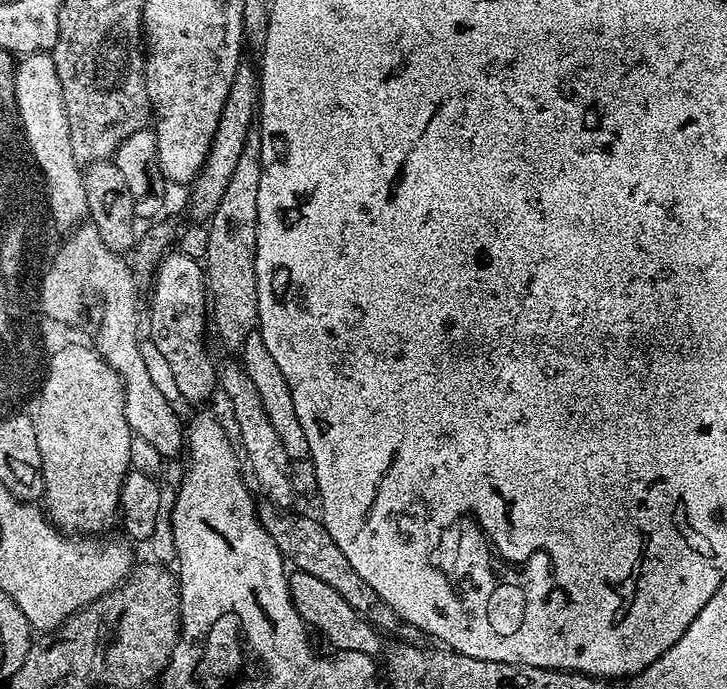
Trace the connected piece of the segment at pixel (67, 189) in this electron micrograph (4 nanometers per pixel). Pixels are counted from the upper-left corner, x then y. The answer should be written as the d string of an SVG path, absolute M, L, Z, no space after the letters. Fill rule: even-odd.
M31 52L23 57L15 65L10 92L15 97L23 142L35 166L37 164L44 175L44 188L48 191L48 208L52 211L52 220L63 230L71 230L88 216L86 186L81 165L77 164L73 151L70 150L62 84L58 82L51 55L47 52Z

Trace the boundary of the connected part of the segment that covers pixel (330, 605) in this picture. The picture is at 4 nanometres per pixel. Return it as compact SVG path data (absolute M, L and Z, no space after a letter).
M293 569L288 575L288 589L292 605L299 616L313 629L318 628L331 645L331 649L339 652L364 653L373 658L378 656L379 651L380 653L383 651L384 642L379 632L366 623L334 587L319 581L318 578L305 571Z

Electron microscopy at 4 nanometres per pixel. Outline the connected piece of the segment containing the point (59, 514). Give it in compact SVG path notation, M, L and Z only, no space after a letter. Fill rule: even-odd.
M68 344L52 357L47 357L43 384L34 404L38 454L42 458L44 479L42 504L49 521L65 534L103 533L100 531L111 520L117 519L122 482L130 471L133 435L124 413L124 387L116 371L100 357L100 353L88 348Z

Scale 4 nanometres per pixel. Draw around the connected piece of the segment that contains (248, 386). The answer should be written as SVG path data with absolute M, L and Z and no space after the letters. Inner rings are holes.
M239 359L219 361L218 388L221 393L224 391L224 396L228 399L229 406L232 407L232 416L236 419L237 433L235 432L235 435L238 437L247 471L250 476L250 471L252 471L251 479L254 484L254 479L256 479L256 484L260 487L261 494L264 495L263 499L281 510L291 509L294 493L290 486L288 455L286 450L282 450L282 438L278 438L274 426L270 423L270 418L266 418L266 410L262 410L262 398L258 398L258 390L250 374L246 374L244 365ZM238 435L240 435L240 440ZM242 447L244 447L244 452Z

